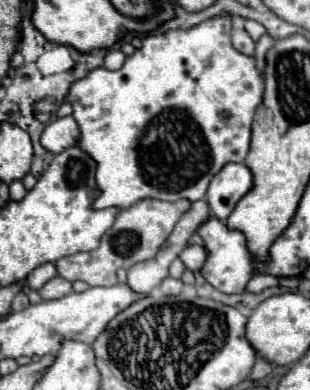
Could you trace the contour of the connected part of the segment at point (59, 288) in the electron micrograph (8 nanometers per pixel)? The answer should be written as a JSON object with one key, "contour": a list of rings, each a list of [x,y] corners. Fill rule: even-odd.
{"contour":[[[56,276],[56,278],[48,280],[38,292],[44,300],[58,300],[58,298],[64,298],[72,292],[72,284],[68,280],[62,280],[60,276]]]}

